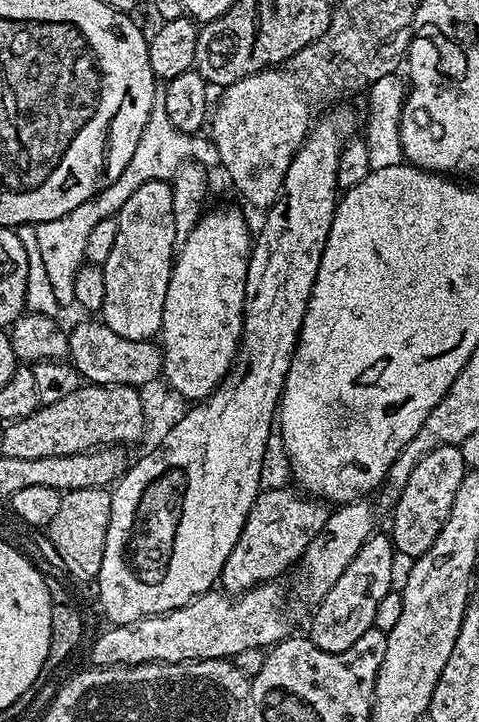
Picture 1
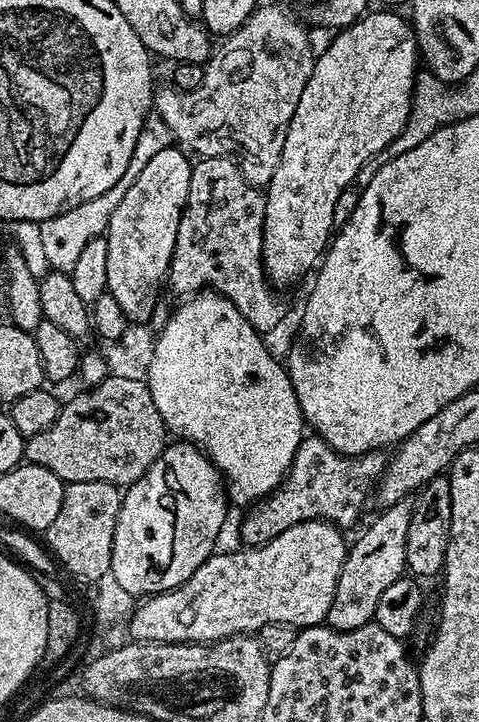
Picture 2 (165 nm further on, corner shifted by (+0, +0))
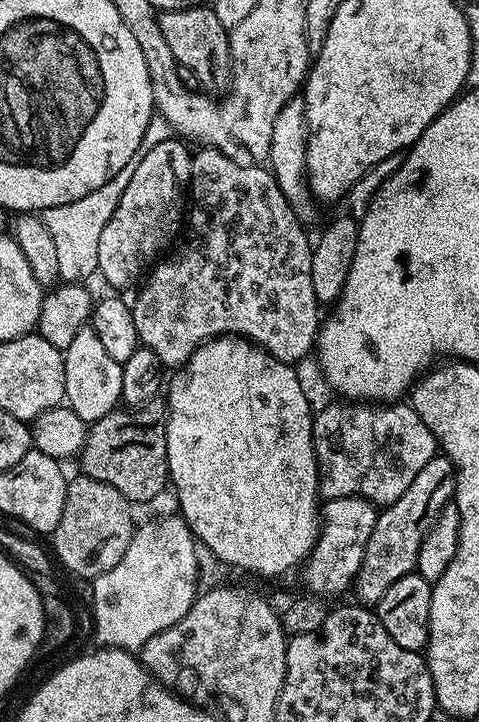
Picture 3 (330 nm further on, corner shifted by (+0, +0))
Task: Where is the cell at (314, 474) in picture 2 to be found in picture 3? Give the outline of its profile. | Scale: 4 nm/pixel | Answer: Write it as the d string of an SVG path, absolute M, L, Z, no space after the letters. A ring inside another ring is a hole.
M333 402L321 412L315 413L312 421L312 445L316 455L316 468L320 472L319 493L324 500L362 496L365 500L369 500L370 503L377 506L387 506L398 502L398 498L402 498L402 494L406 494L410 482L414 482L414 478L418 478L418 470L422 470L422 466L426 466L426 462L430 462L438 452L436 436L430 434L426 422L422 422L422 418L418 418L418 414L413 410L411 403L408 402Z

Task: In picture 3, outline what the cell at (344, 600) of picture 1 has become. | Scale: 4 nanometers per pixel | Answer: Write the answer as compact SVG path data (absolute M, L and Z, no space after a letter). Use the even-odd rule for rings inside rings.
M443 454L432 457L422 470L418 470L418 478L410 482L410 487L398 502L387 505L377 515L374 534L370 534L370 542L366 542L366 554L362 558L362 566L356 575L354 585L355 599L364 606L374 606L406 574L416 567L418 550L422 546L422 538L428 528L438 518L438 514L453 499L456 491L456 469L452 461Z

